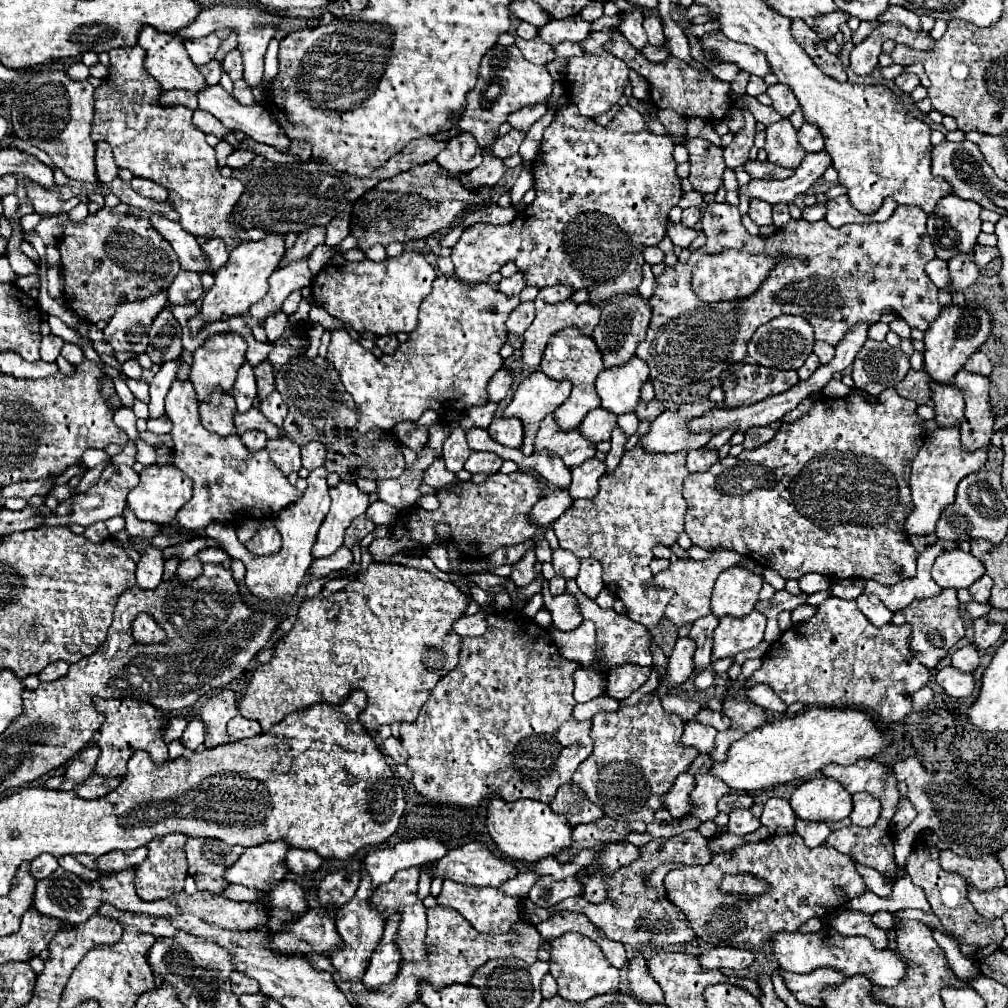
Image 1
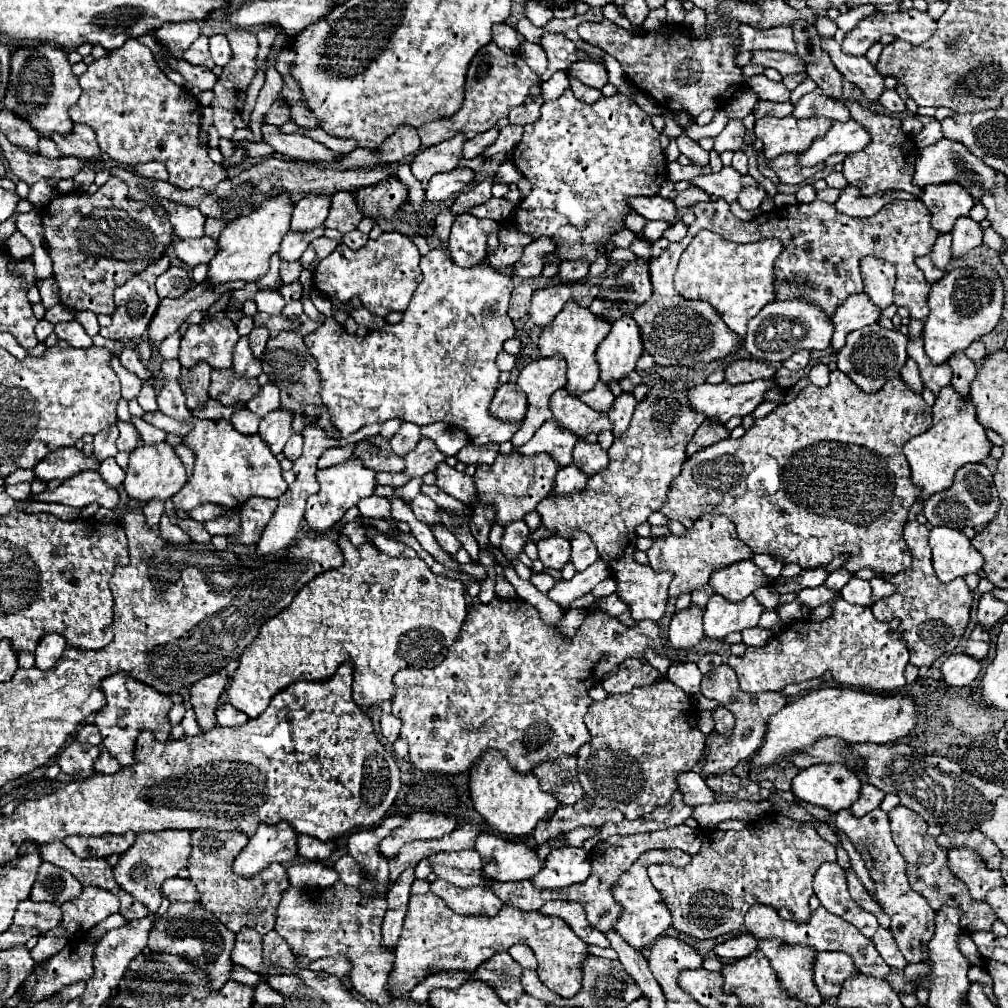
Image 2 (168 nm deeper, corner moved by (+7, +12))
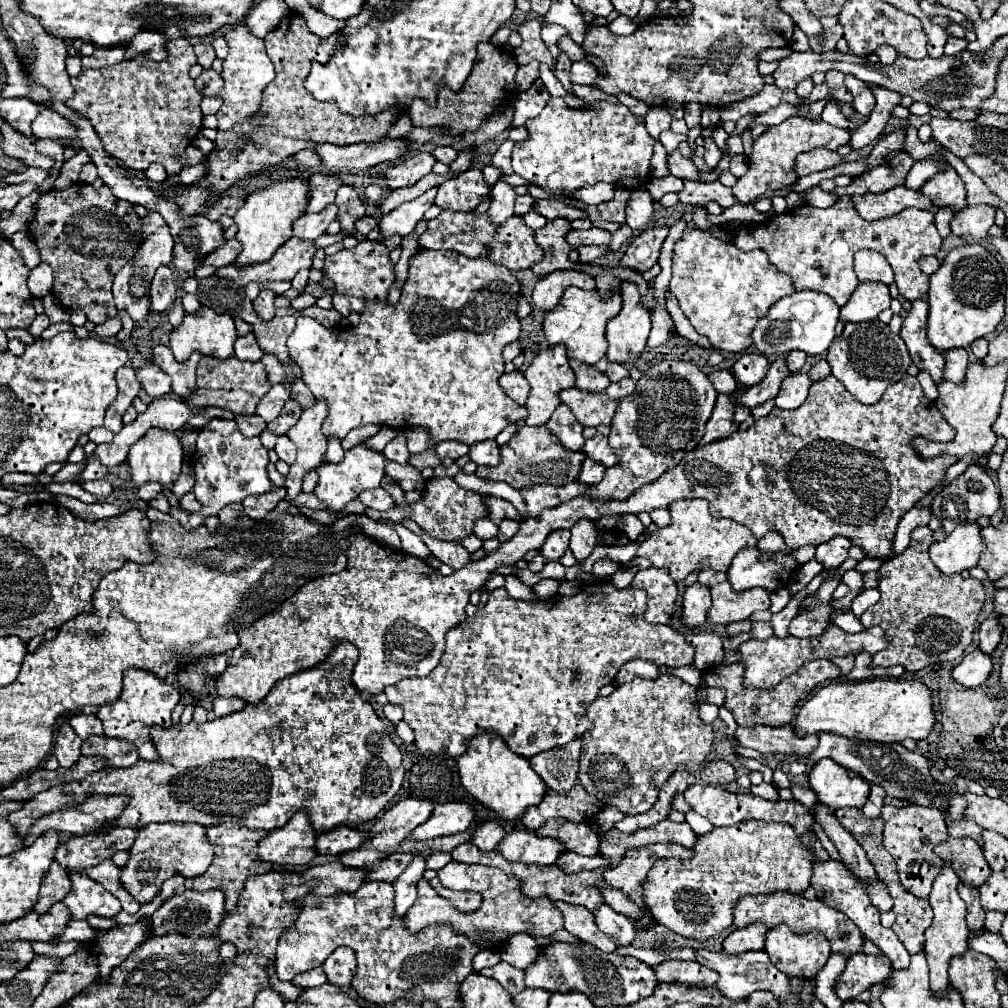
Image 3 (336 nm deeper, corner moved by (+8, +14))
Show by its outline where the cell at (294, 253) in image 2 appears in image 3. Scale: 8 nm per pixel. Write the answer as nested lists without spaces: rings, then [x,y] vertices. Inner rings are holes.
[[[327,206],[321,214],[303,214],[293,222],[293,236],[301,240],[315,240],[327,232],[327,226],[335,220],[337,206]]]

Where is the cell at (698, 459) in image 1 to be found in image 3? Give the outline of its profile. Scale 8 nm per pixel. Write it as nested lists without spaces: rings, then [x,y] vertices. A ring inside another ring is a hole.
[[[719,394],[717,404],[713,408],[713,414],[705,426],[705,434],[699,440],[699,446],[705,446],[709,442],[727,438],[737,432],[737,422],[733,420],[733,404],[729,402],[727,394]]]

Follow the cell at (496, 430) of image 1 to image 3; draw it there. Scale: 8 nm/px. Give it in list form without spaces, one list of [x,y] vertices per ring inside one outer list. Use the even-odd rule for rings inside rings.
[[[511,372],[511,374],[503,374],[503,378],[499,380],[499,386],[503,388],[503,392],[513,398],[517,404],[525,406],[527,402],[527,394],[529,394],[529,384],[523,378],[521,372]]]

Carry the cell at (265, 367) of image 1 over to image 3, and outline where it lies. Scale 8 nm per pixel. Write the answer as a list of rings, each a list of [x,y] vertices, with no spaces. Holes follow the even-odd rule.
[[[263,290],[263,292],[261,292],[257,298],[255,298],[255,302],[253,302],[253,306],[255,306],[255,312],[259,314],[259,318],[261,318],[263,322],[269,322],[269,320],[275,316],[273,298],[275,298],[275,294],[273,294],[273,292],[269,292],[269,290]]]

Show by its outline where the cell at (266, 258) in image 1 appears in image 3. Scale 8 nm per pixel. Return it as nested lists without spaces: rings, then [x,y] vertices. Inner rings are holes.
[[[291,178],[283,182],[275,182],[263,190],[255,190],[245,198],[245,204],[233,216],[237,224],[237,240],[241,242],[243,250],[235,258],[235,266],[247,264],[261,264],[267,262],[283,242],[287,242],[291,234],[291,224],[295,218],[305,214],[305,180]]]

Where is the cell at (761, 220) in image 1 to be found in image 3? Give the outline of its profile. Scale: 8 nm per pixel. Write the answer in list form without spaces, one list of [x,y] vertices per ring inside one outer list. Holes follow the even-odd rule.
[[[791,116],[783,124],[769,126],[755,142],[753,142],[753,154],[749,158],[749,170],[743,174],[737,184],[733,186],[733,194],[741,204],[751,204],[753,200],[761,198],[769,190],[779,190],[787,188],[797,180],[793,164],[795,156],[799,152],[807,152],[819,146],[825,146],[827,150],[835,150],[841,144],[849,142],[849,132],[837,126],[831,126],[823,120],[809,120],[801,116]]]

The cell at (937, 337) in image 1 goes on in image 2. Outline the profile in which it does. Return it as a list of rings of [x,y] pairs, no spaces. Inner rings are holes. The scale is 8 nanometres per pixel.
[[[988,264],[960,266],[932,284],[928,306],[930,316],[922,332],[924,348],[932,364],[942,364],[954,352],[966,350],[974,340],[996,328],[1004,308],[1004,284],[1002,278]]]

